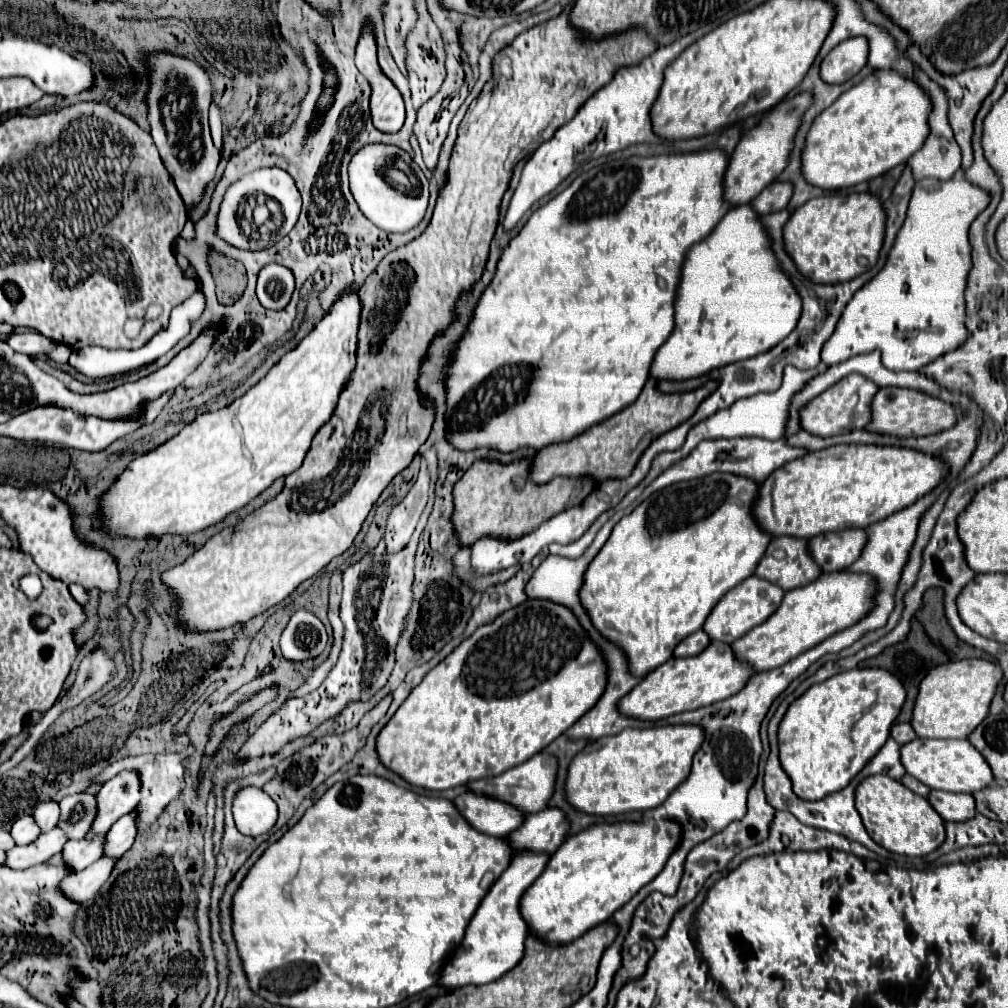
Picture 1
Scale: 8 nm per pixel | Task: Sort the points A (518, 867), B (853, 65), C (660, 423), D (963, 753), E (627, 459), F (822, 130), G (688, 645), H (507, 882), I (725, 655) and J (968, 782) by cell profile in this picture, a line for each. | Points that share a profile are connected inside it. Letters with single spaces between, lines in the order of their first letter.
A H
B
C E
D J
F
G
I

